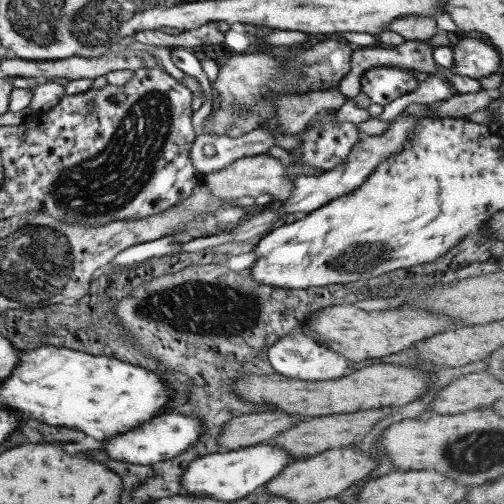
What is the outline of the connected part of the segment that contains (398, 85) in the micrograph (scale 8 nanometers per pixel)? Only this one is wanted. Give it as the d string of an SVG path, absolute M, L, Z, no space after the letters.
M393 66L370 68L358 82L358 90L366 94L371 103L381 106L416 87L417 80L413 72Z

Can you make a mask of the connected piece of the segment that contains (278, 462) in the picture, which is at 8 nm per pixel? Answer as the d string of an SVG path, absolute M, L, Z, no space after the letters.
M269 442L231 450L231 452L221 452L221 454L219 452L207 454L207 456L200 456L189 462L187 470L181 474L181 488L187 490L187 494L233 502L233 500L247 496L257 486L263 486L283 466L293 460L295 460L293 456L287 456L281 448L273 448Z

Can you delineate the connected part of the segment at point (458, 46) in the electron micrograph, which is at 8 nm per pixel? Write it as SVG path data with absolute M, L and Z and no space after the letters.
M465 36L451 47L453 64L445 70L450 79L455 75L478 79L497 72L499 68L500 53L493 46L485 44L481 37Z

